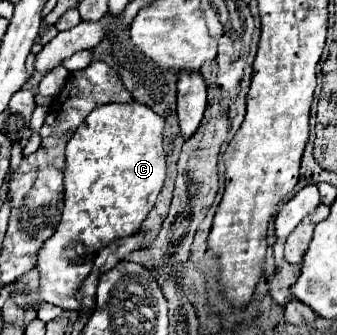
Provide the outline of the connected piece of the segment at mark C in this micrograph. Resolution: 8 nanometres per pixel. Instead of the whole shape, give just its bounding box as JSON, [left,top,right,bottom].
[36,104,166,310]

